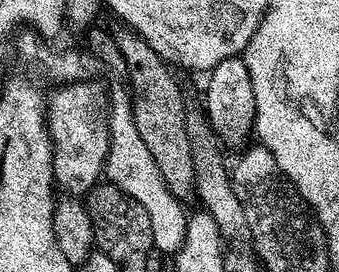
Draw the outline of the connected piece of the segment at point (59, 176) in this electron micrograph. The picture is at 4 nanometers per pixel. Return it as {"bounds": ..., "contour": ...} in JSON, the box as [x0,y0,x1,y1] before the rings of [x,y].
{"bounds":[45,82,110,198],"contour":[[[71,82],[59,86],[55,93],[50,93],[45,104],[47,129],[51,135],[53,150],[53,170],[55,183],[64,193],[79,198],[94,186],[104,175],[107,152],[110,150],[110,138],[105,127],[104,117],[99,117],[99,103],[105,100],[104,89],[92,82]]]}

